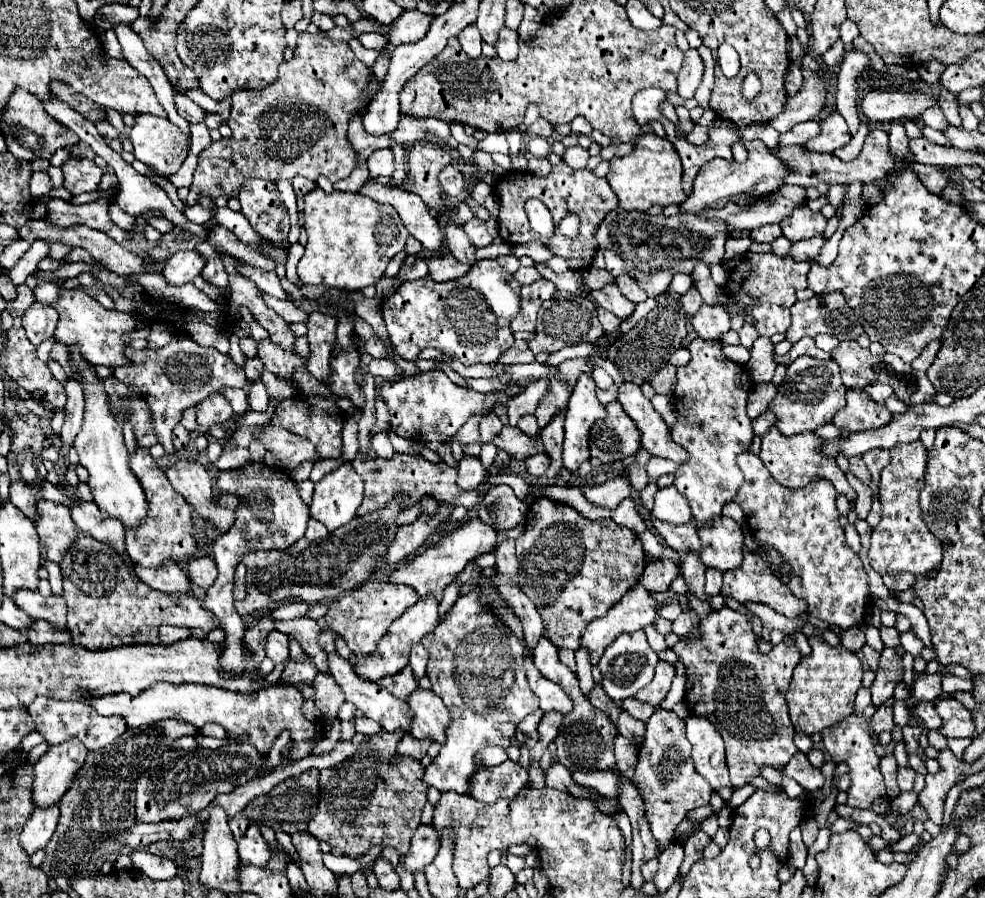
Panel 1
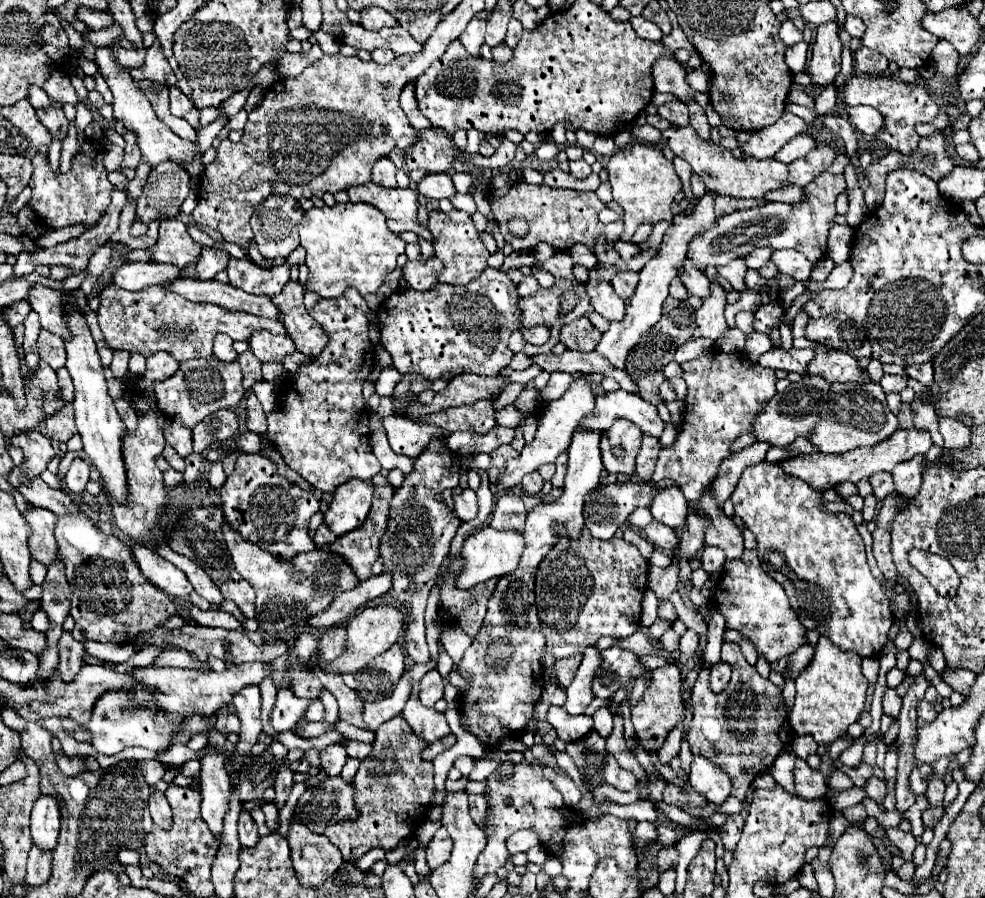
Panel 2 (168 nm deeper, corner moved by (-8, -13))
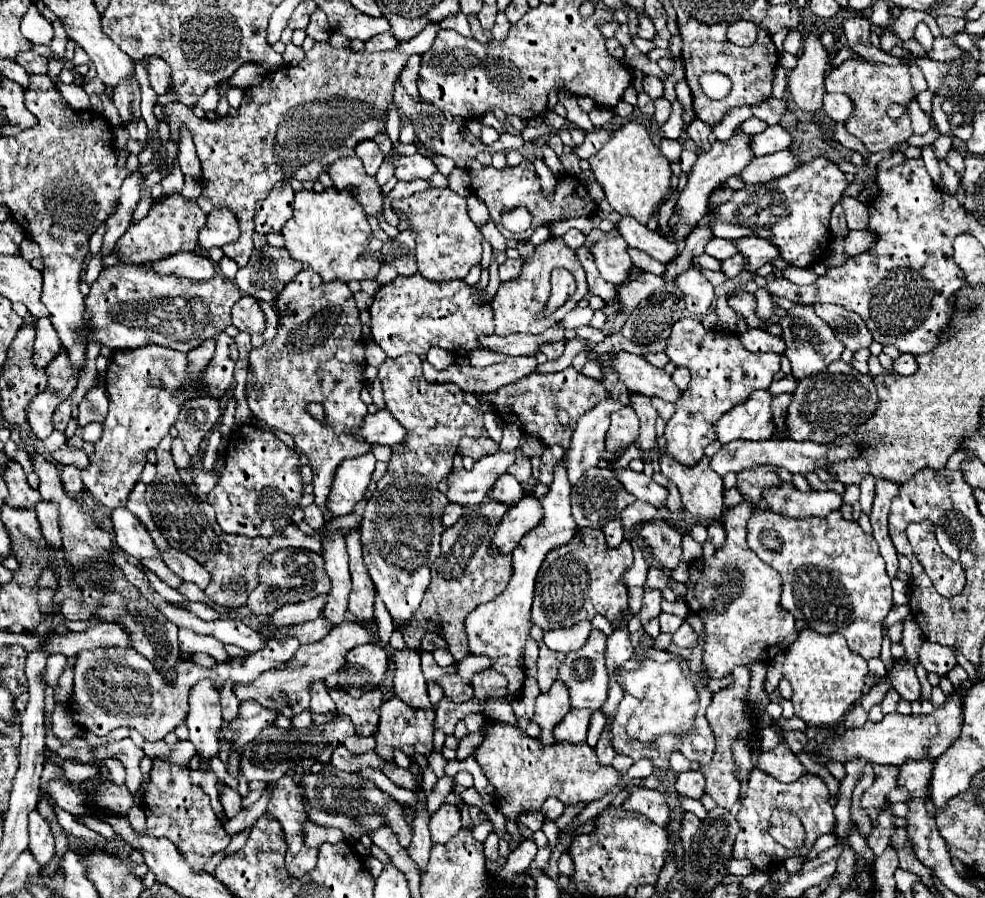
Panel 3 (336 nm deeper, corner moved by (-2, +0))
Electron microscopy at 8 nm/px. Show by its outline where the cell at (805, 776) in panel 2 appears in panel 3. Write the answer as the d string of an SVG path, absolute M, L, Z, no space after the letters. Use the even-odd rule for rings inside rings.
M780 741L778 747L774 747L772 751L764 751L758 759L758 769L774 775L782 783L792 783L794 779L800 779L802 775L806 775L804 765L790 751L786 741Z

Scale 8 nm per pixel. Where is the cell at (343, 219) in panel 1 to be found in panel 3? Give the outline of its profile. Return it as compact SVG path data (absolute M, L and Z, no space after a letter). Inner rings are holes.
M330 187L322 193L296 193L294 215L282 227L282 235L286 239L286 251L304 267L312 267L324 283L332 279L340 279L344 283L352 279L374 279L380 271L380 261L368 253L372 231L366 211L356 201L352 189Z

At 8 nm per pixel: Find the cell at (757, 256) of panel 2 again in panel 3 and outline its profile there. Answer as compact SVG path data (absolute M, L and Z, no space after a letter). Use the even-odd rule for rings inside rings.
M714 237L714 239L706 245L706 253L712 255L712 257L716 257L716 259L720 259L720 261L736 255L736 251L738 251L738 249L736 249L736 243L734 243L732 239L718 239L718 237Z

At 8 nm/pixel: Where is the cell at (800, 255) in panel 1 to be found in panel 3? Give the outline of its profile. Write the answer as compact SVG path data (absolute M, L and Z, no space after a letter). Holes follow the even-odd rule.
M746 237L736 243L738 243L738 251L748 259L748 271L756 271L764 263L772 263L774 259L780 257L780 249L768 239Z

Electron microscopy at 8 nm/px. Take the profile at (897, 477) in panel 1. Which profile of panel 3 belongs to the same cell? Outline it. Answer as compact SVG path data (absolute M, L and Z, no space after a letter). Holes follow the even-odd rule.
M922 521L911 523L907 527L906 534L912 545L912 551L916 553L936 591L942 593L944 597L952 597L958 591L962 591L966 577L962 567L942 553L934 530L935 527L930 521Z

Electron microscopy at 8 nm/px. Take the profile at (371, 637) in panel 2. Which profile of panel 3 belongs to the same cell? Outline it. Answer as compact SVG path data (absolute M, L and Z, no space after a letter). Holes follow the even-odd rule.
M344 621L338 627L334 627L322 641L300 645L298 651L294 653L294 657L284 667L262 673L254 683L250 683L246 687L234 687L234 693L240 701L246 701L246 699L260 701L264 707L270 707L270 709L278 711L280 715L286 715L292 719L294 715L298 715L310 707L308 685L312 681L324 681L330 673L340 671L346 665L346 653L358 645L374 641L374 637L376 637L376 633L372 629L368 629L360 623L354 623L354 621Z

